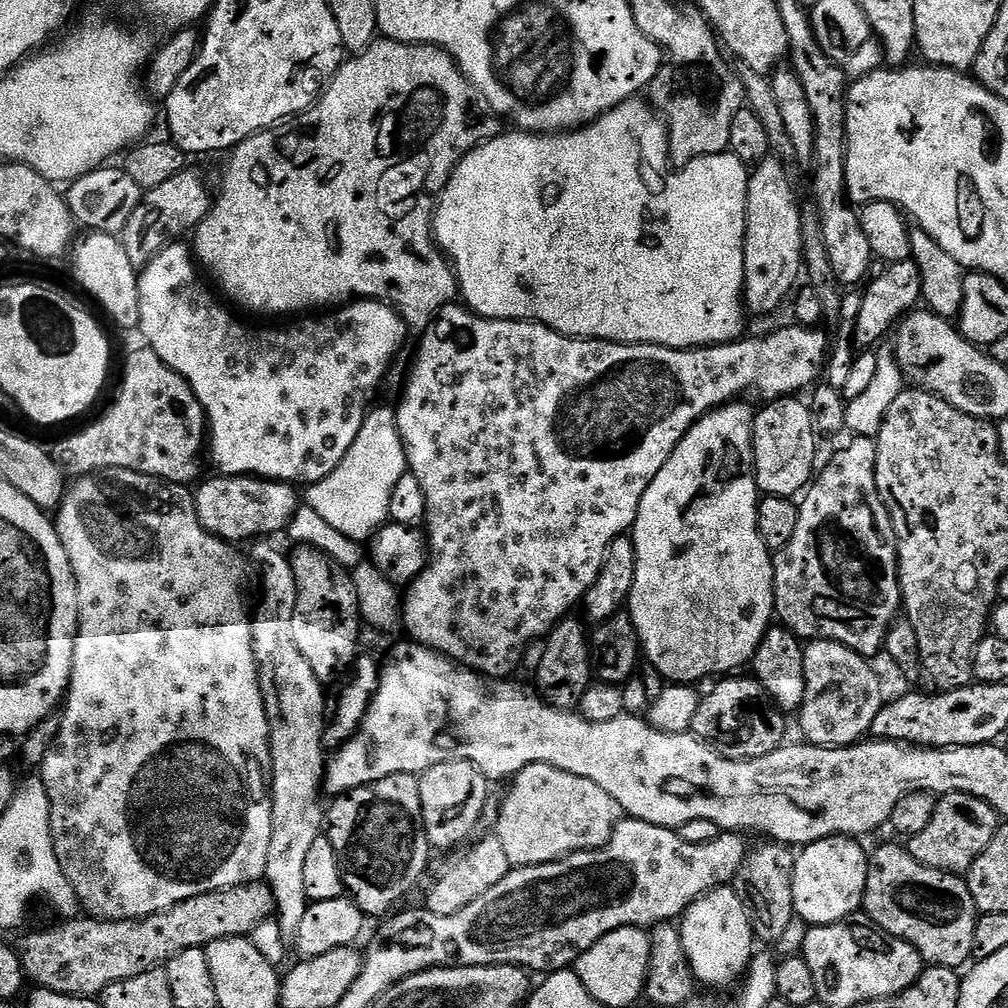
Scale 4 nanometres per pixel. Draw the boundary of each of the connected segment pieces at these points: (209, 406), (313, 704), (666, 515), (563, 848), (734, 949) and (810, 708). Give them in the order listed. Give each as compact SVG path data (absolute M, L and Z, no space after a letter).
M184 242L167 244L152 261L139 273L140 278L140 326L139 335L144 335L143 343L152 349L170 370L174 370L194 390L198 402L204 407L204 415L208 417L208 435L210 452L212 448L212 460L216 463L215 471L226 476L260 476L263 480L283 480L293 486L311 486L317 484L322 478L329 476L346 458L346 450L354 446L354 438L358 438L358 430L362 430L362 422L368 416L370 403L368 396L376 392L376 387L384 380L392 359L400 352L404 344L404 332L406 325L400 313L391 304L383 300L366 300L357 298L335 310L328 310L320 314L312 314L307 318L300 318L297 324L289 328L251 328L248 324L240 324L240 320L231 312L233 309L215 291L204 285L205 277L194 259L194 252Z
M256 542L251 545L252 548L252 560L251 563L254 565L256 563L256 568L260 571L260 605L255 605L254 608L254 615L252 616L252 645L254 646L254 654L256 655L256 666L260 669L260 689L262 690L262 694L264 695L264 705L266 706L266 710L268 711L268 727L270 729L270 795L272 798L272 837L270 838L270 847L269 853L267 855L267 870L265 872L264 878L265 881L271 887L272 893L274 894L275 904L276 904L276 919L279 922L279 929L282 930L282 936L286 942L292 942L296 939L296 934L298 932L298 925L302 922L303 915L306 914L306 910L308 909L309 901L306 898L306 886L303 883L303 867L306 862L306 854L310 850L310 846L314 846L315 840L317 840L321 834L325 831L326 828L326 808L325 805L320 805L319 796L322 796L322 781L324 779L324 773L326 771L326 755L324 756L324 748L326 749L326 733L328 731L328 725L330 723L330 704L328 708L328 700L324 697L324 692L326 692L325 685L320 683L320 680L314 674L314 670L310 670L310 662L306 662L306 658L302 658L302 650L298 650L298 646L292 641L292 613L296 610L296 603L298 602L298 590L296 589L296 579L294 578L294 572L292 570L292 562L291 559L287 555L284 556L282 553L279 552L278 549L272 545L272 542Z
M729 402L723 404L721 408L714 408L707 412L702 419L694 426L690 426L690 430L682 438L682 442L678 442L678 446L674 450L674 454L670 454L670 458L666 458L666 466L662 466L662 470L658 470L658 478L654 478L654 482L650 482L650 486L646 486L646 494L642 494L642 502L638 506L638 518L636 523L630 529L632 544L636 548L636 573L634 574L634 586L632 593L628 595L627 611L632 617L632 622L636 627L636 633L639 641L642 643L644 652L648 654L648 660L665 676L665 681L668 682L700 682L696 680L704 680L707 676L716 676L715 678L723 677L725 674L732 674L735 668L751 665L752 660L756 657L756 651L761 642L764 641L764 636L768 633L769 628L774 624L774 613L776 611L776 599L774 598L774 570L772 562L774 559L773 553L769 552L766 542L762 542L762 534L758 530L758 489L756 486L756 464L752 460L752 424L756 420L757 409L751 408L748 404L740 404L744 402Z
M531 764L526 766L521 772L511 777L511 784L512 789L509 790L508 796L506 792L502 799L502 810L500 811L494 834L498 838L498 842L502 842L502 847L506 850L506 858L512 868L525 868L526 866L554 862L555 860L561 860L564 856L569 856L571 852L585 852L587 848L601 848L610 840L616 829L616 824L622 818L618 802L614 802L614 798L610 798L610 794L606 794L606 790L602 790L602 786L597 786L594 782L590 782L590 778L578 778L578 774L568 774L566 770L558 770L549 764Z
M725 886L705 892L684 911L678 927L682 934L682 946L686 946L686 954L692 962L692 973L701 985L728 988L748 971L754 955L754 937L735 887Z
M813 640L804 652L806 666L806 698L798 713L800 732L809 744L820 748L846 748L849 744L859 744L871 733L874 718L878 718L886 703L884 688L880 685L880 676L872 669L873 661L860 655L852 648L833 640Z

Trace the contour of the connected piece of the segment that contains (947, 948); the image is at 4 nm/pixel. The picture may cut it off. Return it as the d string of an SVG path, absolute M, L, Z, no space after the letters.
M884 844L881 848L871 849L867 857L868 877L863 893L863 911L882 930L891 936L910 942L918 950L918 954L929 965L938 968L959 969L960 964L967 965L972 960L974 946L974 926L978 919L976 903L968 889L967 879L954 872L934 870L930 866L922 866L908 852L907 847L896 844Z

